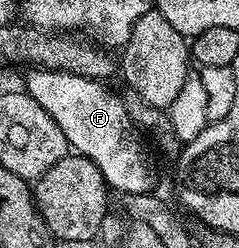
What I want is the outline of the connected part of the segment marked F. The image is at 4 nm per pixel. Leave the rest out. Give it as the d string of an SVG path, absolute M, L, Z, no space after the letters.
M33 69L23 84L24 90L63 129L70 148L76 154L87 157L103 173L105 186L122 196L148 195L153 187L153 163L145 152L142 132L127 113L125 100L119 94L108 91L100 79L79 77L75 73L62 71L43 71Z

